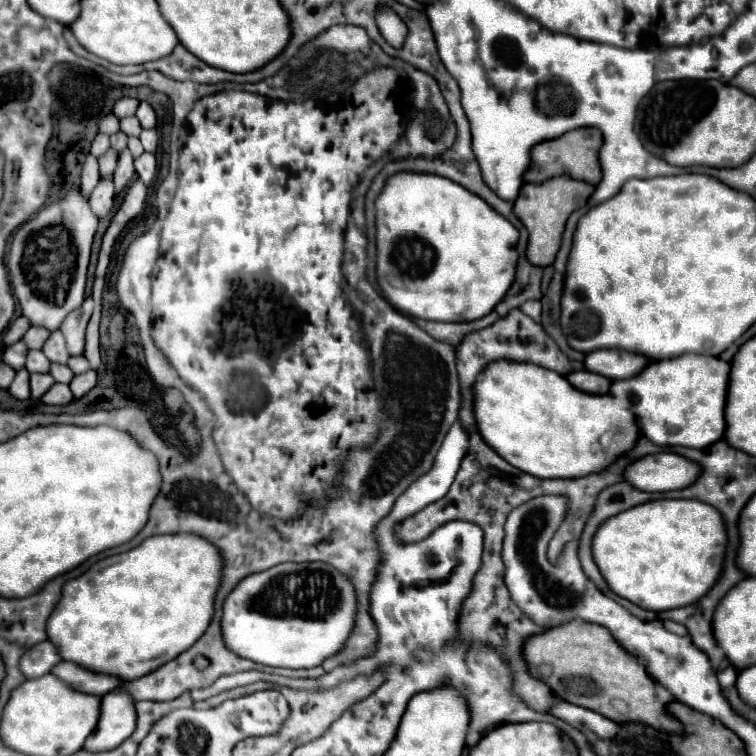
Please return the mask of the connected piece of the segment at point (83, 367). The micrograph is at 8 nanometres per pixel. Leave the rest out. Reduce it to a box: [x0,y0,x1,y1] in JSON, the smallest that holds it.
[68,356,90,374]

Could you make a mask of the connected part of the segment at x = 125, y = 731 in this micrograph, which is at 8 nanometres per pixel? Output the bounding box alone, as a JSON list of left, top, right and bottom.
[84,692,136,752]

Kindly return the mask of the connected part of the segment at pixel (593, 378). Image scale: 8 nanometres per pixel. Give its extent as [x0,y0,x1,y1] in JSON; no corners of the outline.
[566,370,610,394]

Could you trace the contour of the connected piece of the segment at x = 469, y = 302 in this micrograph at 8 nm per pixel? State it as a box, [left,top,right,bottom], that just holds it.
[376,172,518,322]

